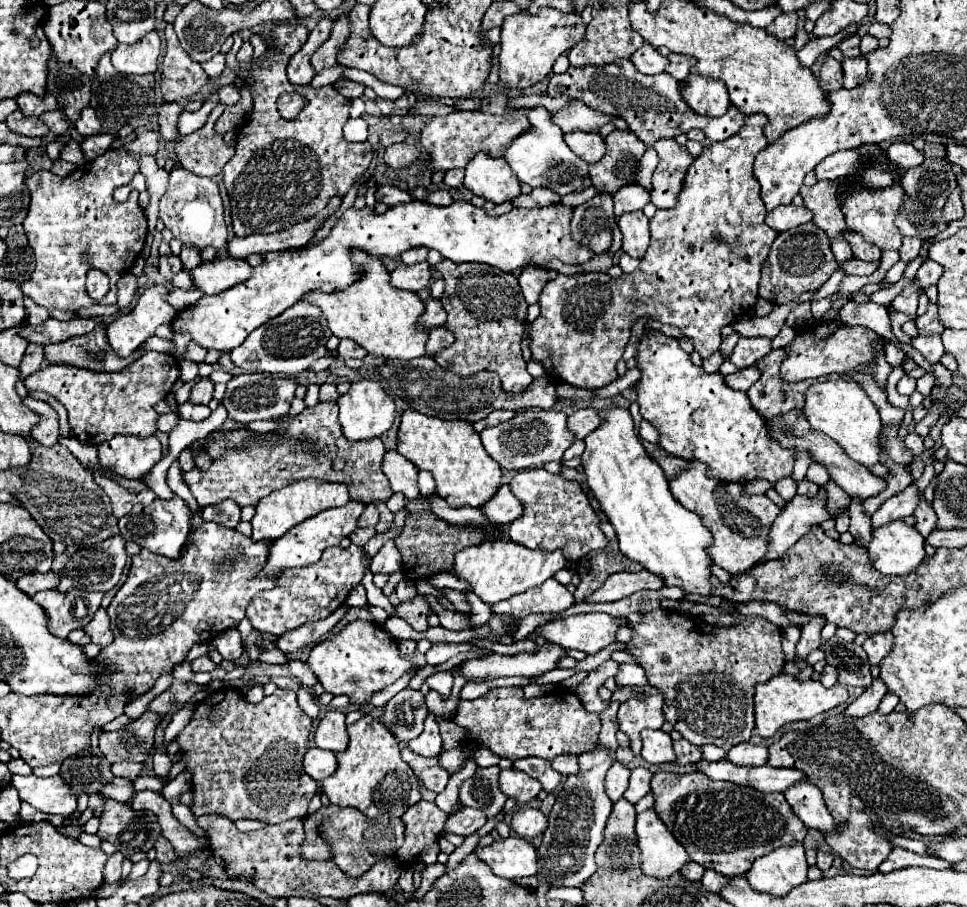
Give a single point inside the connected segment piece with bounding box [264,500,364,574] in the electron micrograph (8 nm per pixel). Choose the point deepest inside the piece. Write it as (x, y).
(303, 545)

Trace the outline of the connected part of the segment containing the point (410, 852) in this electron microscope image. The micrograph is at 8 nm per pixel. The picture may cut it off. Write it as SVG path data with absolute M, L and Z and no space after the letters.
M420 800L404 812L402 820L406 824L406 840L402 848L396 852L396 858L402 864L408 864L414 858L418 858L426 844L440 838L448 814L442 812L434 802Z

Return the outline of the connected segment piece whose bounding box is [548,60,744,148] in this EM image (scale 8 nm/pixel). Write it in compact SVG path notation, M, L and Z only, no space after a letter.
M618 60L602 66L580 66L580 68L570 66L564 74L554 74L550 78L548 94L552 98L566 94L590 106L592 110L622 118L628 124L628 128L646 144L646 148L652 148L654 142L660 138L674 138L694 128L702 130L710 142L720 142L734 136L744 122L742 112L734 106L730 106L728 112L718 118L694 114L678 94L678 82L670 78L670 74L662 72L656 76L644 76L634 68L630 60Z

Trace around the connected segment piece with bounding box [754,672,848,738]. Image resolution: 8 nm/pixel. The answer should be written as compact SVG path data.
M778 674L774 678L770 678L764 684L756 686L756 694L754 694L754 714L756 714L756 734L762 738L770 738L774 736L774 732L778 728L782 728L788 722L796 722L796 720L808 720L816 714L822 714L834 706L840 706L848 700L848 692L842 684L834 684L832 688L824 688L818 680L798 680L792 674Z

